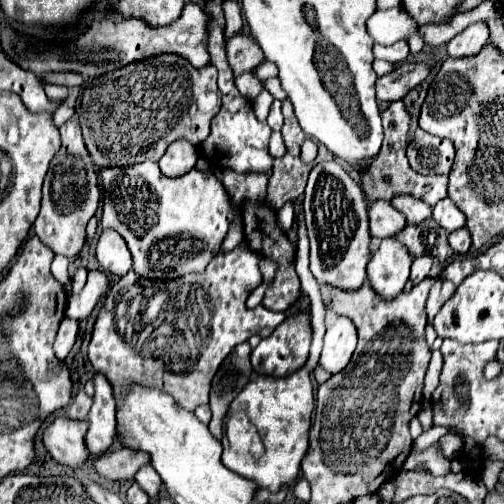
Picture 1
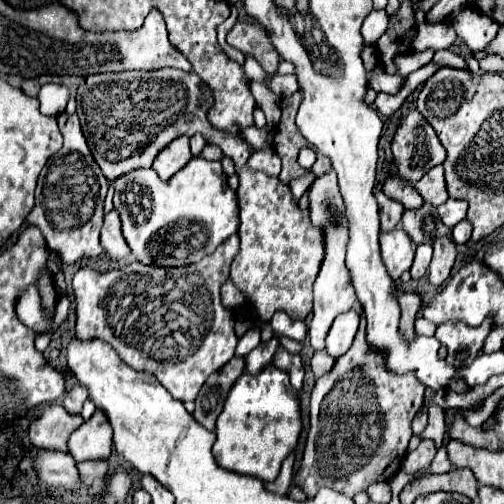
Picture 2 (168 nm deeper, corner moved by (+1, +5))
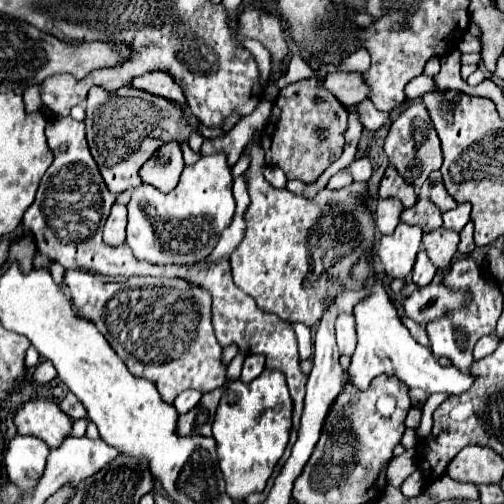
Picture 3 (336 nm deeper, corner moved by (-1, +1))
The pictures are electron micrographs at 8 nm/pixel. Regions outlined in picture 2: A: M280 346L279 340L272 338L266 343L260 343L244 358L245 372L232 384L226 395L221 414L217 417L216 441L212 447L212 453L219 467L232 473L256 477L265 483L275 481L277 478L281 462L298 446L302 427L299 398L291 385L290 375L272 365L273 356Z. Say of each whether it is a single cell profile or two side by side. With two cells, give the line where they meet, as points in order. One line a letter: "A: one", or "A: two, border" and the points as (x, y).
A: two, border (271, 364), (267, 364), (256, 374), (245, 372)

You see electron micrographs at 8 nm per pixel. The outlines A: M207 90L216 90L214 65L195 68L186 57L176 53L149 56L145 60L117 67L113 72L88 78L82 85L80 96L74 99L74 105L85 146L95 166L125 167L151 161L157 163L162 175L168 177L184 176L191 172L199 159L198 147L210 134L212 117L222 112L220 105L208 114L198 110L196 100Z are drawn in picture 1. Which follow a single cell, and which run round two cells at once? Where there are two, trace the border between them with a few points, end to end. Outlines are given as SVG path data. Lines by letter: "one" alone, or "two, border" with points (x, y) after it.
A: two, border (197, 147), (190, 141), (177, 139), (165, 150), (157, 163)

